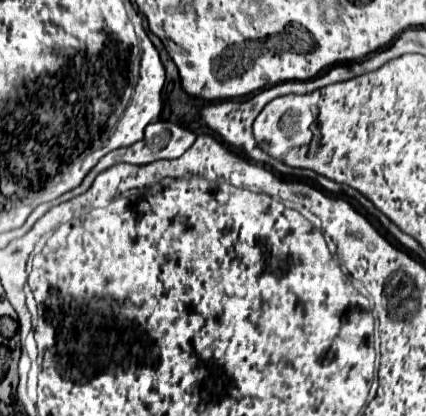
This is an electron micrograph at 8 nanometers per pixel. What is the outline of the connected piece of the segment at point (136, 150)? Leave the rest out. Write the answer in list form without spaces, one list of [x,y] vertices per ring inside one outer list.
[[[168,122],[168,132],[166,132],[166,128],[164,126],[158,126],[158,124],[150,124],[148,126],[148,134],[140,140],[140,142],[136,142],[136,144],[132,144],[132,146],[128,146],[128,148],[118,148],[118,150],[114,150],[114,152],[109,152],[100,160],[100,164],[96,164],[92,170],[90,170],[90,174],[88,174],[88,178],[86,180],[82,180],[82,184],[80,184],[80,188],[74,188],[74,190],[70,190],[68,194],[64,194],[64,196],[60,196],[58,198],[58,202],[64,202],[64,200],[70,200],[70,198],[74,198],[74,196],[78,196],[78,194],[82,194],[92,182],[94,182],[94,178],[100,174],[100,172],[114,166],[114,164],[118,164],[118,162],[128,162],[128,164],[150,164],[150,162],[154,162],[154,160],[172,160],[172,158],[178,158],[178,156],[182,156],[190,146],[192,146],[192,142],[196,140],[196,134],[194,132],[190,132],[190,130],[186,130],[186,128],[182,128],[180,124],[174,124],[174,122]]]

